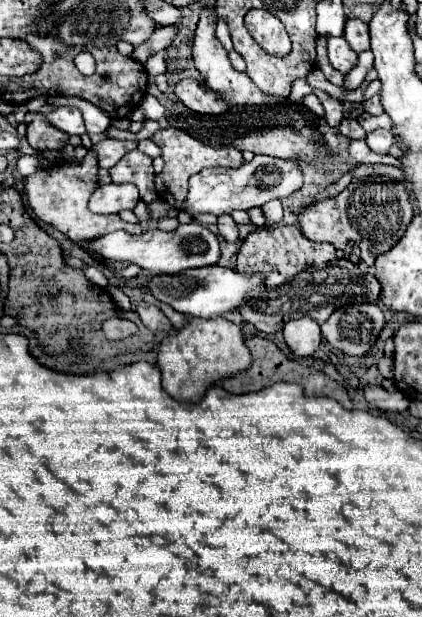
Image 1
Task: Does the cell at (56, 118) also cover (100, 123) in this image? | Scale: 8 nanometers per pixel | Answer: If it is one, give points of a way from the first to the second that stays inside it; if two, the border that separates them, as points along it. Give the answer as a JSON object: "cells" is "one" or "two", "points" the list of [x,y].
{"cells":"two","points":[[56,107],[71,106],[79,108],[80,112],[82,112],[83,114],[86,132]]}

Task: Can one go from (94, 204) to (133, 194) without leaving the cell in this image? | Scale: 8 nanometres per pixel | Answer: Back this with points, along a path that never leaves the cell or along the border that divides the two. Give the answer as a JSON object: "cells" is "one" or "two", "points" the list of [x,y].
{"cells":"one","points":[[111,195],[124,193]]}

